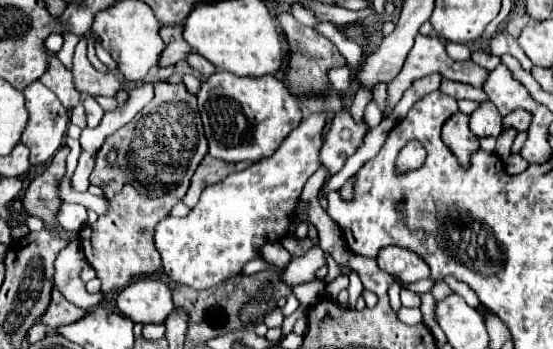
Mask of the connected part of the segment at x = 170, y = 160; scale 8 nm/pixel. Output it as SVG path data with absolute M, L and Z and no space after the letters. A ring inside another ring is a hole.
M158 82L154 100L98 150L90 184L104 190L108 210L86 230L80 230L80 246L102 282L102 292L122 290L132 280L152 276L162 268L160 254L152 244L154 226L184 198L204 154L206 138L196 96L190 94L184 84L168 82ZM112 148L118 154L114 166L106 160Z

